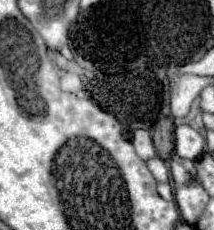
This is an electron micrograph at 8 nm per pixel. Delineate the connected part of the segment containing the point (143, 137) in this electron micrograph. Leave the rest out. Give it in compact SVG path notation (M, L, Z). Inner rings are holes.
M137 129L133 133L133 139L131 139L137 155L147 161L147 159L153 159L155 157L155 147L153 147L153 141L151 141L151 135L149 131L143 131L143 129Z

